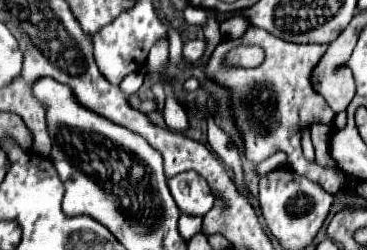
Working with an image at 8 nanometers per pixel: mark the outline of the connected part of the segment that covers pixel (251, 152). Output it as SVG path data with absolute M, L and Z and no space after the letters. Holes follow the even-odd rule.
M250 27L242 39L222 41L214 49L206 67L206 75L232 89L232 105L234 105L236 123L244 131L246 159L250 159L252 163L260 163L276 151L286 151L288 165L296 173L320 183L328 193L336 193L340 187L344 187L344 173L320 167L316 161L308 161L302 155L302 147L300 147L300 127L316 123L316 121L330 125L334 121L332 109L328 107L324 97L316 93L312 87L312 71L322 59L326 49L328 49L327 44L288 43L280 37L274 37L272 33L264 29ZM242 45L264 47L264 55L266 55L264 63L260 67L250 69L225 66L224 59L228 51Z

